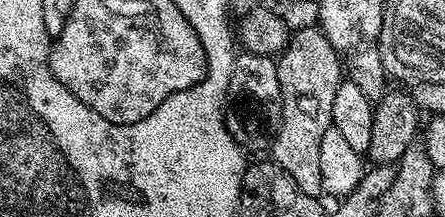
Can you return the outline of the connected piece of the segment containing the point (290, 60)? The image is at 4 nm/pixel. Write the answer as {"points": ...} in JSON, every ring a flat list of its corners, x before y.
{"points":[[322,28,294,29,277,60,277,78,281,82,283,99,283,117,275,142,269,152,274,163,284,168,297,182,301,190,310,196,322,197,325,185,321,182,321,138,325,130,333,127,333,97,337,95,337,86,345,79,345,68,340,53,325,38]]}

